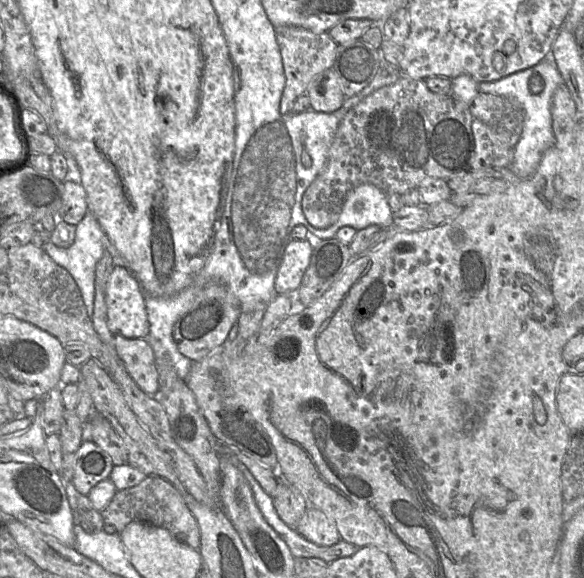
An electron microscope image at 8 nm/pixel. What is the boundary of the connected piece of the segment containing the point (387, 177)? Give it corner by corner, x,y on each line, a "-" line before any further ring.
401,76
395,83
384,86
365,97
351,108
341,120
324,168
308,186
302,199
302,207
309,223
319,229
335,224
347,195
362,184
371,184
385,194
402,195
407,190
418,189
427,179
447,181
453,176
476,172
476,142
469,105
455,100
451,95
430,91
424,80

